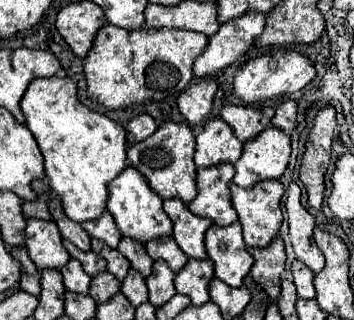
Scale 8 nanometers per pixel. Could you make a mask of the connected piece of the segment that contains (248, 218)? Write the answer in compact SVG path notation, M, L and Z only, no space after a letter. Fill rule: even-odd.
M273 179L273 181L261 181L251 189L241 189L235 183L231 185L231 195L233 195L233 207L239 215L239 223L243 225L243 239L247 247L267 247L279 233L283 213L281 213L281 197L283 197L283 185Z

